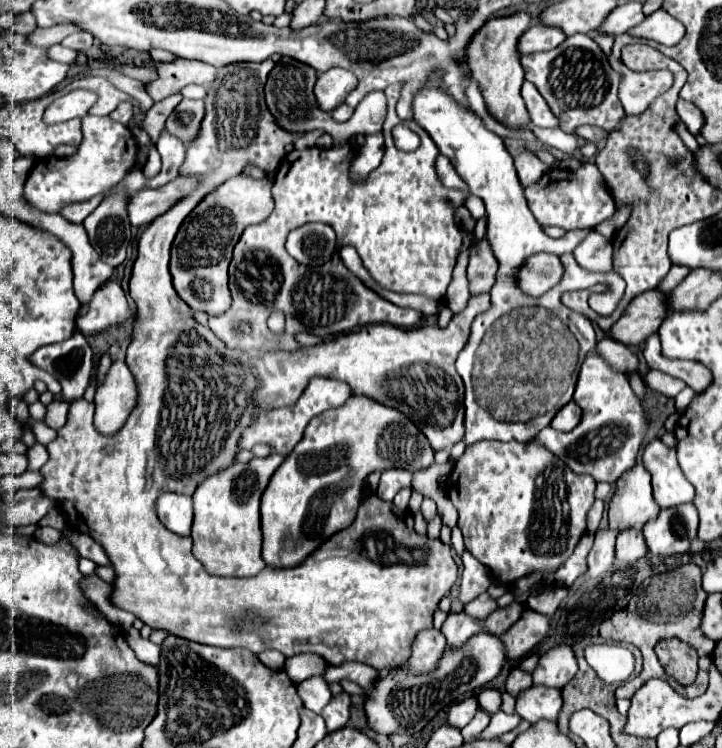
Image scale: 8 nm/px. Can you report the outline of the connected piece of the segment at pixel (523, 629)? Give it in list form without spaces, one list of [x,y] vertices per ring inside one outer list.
[[[527,610],[521,614],[521,618],[501,636],[505,654],[509,660],[517,660],[527,656],[547,634],[549,630],[549,618]]]

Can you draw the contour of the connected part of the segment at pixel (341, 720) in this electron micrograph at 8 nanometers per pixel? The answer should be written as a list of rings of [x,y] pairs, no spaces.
[[[341,692],[341,694],[333,696],[331,702],[323,708],[321,716],[325,718],[325,724],[327,724],[329,732],[335,732],[335,730],[343,728],[345,722],[349,720],[349,694]]]

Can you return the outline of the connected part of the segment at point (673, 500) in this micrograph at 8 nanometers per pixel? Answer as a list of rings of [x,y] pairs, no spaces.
[[[659,438],[647,444],[643,452],[643,466],[653,478],[653,496],[661,508],[693,502],[695,490],[683,476],[675,450],[667,448]]]

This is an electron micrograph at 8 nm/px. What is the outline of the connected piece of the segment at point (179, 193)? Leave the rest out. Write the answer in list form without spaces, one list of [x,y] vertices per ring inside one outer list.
[[[179,176],[177,180],[169,182],[167,186],[157,188],[157,190],[151,190],[151,188],[139,190],[129,202],[131,224],[135,228],[147,226],[155,218],[159,218],[163,212],[167,212],[171,206],[175,206],[181,198],[185,198],[193,190],[197,190],[197,186],[199,186],[199,178]]]

